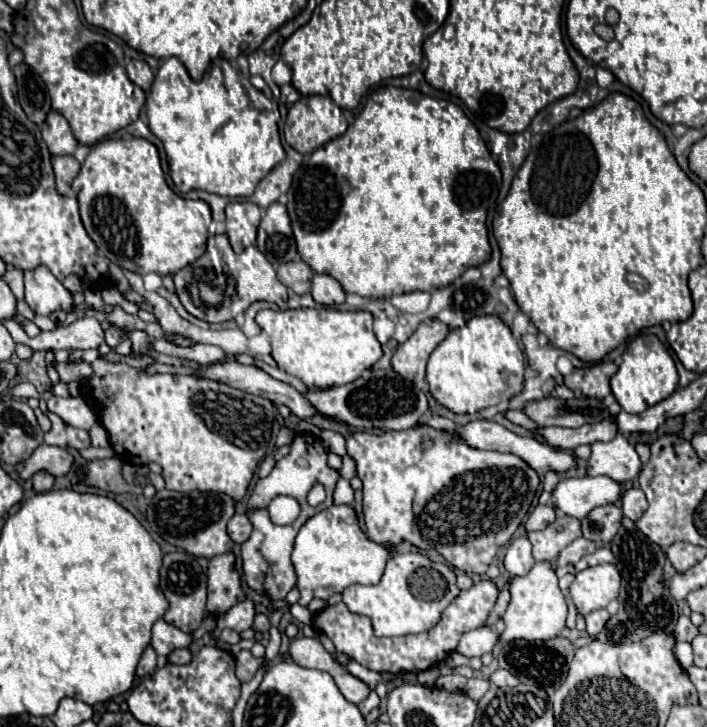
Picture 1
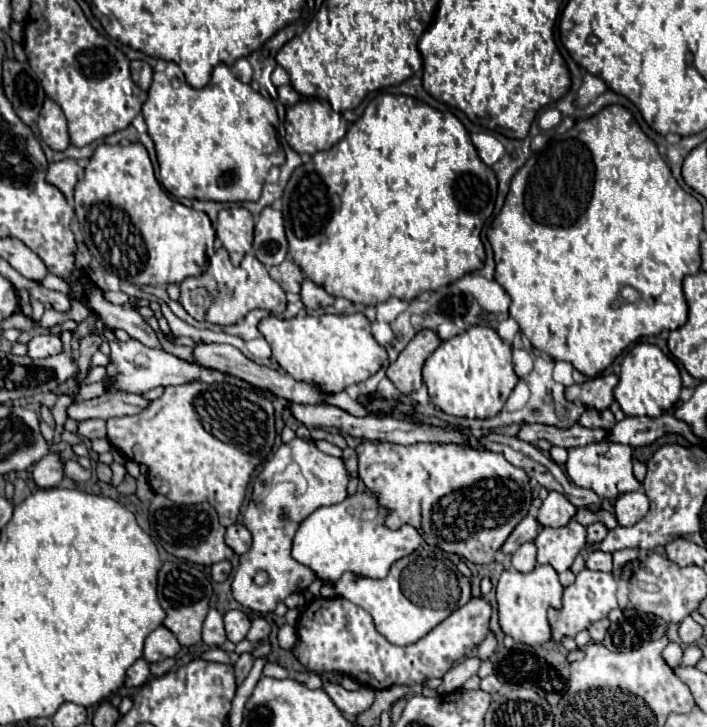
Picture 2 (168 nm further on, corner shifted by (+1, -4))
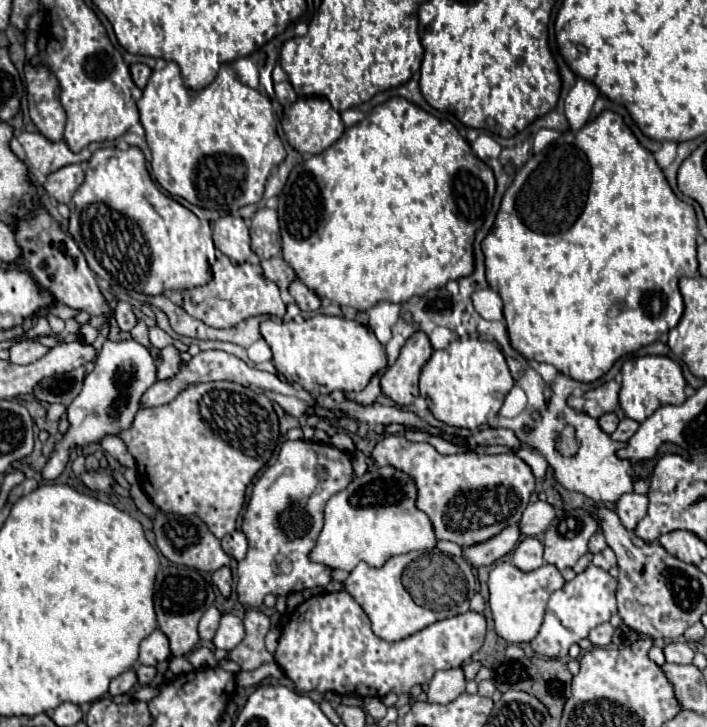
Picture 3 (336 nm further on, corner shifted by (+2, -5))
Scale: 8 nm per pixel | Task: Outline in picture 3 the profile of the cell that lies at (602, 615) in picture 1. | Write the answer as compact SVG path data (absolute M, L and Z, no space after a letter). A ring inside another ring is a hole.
M602 623L598 627L594 627L588 635L588 639L592 641L592 645L596 647L608 647L610 641L612 641L612 635L614 635L614 627L610 623Z

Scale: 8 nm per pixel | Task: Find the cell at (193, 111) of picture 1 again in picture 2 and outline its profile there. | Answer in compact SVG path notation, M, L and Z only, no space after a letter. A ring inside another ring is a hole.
M169 62L163 72L153 74L149 98L143 104L147 132L155 142L161 184L175 198L197 198L213 202L255 202L261 196L261 186L273 166L285 162L285 152L279 144L279 117L273 100L267 99L251 86L237 80L229 66L219 64L213 70L211 82L197 90L187 84L181 68Z

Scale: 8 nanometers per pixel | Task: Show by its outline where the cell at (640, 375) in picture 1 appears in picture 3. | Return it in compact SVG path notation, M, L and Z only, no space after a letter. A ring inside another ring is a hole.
M646 355L646 357L632 357L622 365L622 389L620 389L620 407L624 413L642 423L648 419L658 407L662 405L680 405L684 403L684 375L676 361L662 355Z

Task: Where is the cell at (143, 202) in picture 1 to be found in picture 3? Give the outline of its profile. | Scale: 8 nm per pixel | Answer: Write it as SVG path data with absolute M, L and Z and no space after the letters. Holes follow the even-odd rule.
M116 147L98 149L88 161L86 179L74 193L72 203L68 231L84 253L88 267L108 283L114 281L126 291L140 291L154 297L164 291L200 287L212 279L211 264L216 261L216 248L211 223L199 219L190 209L160 193L146 171L144 153L138 147L130 147L128 151Z

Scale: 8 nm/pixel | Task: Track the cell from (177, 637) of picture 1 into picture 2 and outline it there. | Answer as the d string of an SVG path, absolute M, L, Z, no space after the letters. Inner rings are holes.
M159 626L145 638L143 658L147 662L161 662L169 656L175 656L179 650L181 650L181 644L173 636L173 632L169 632L165 626Z

